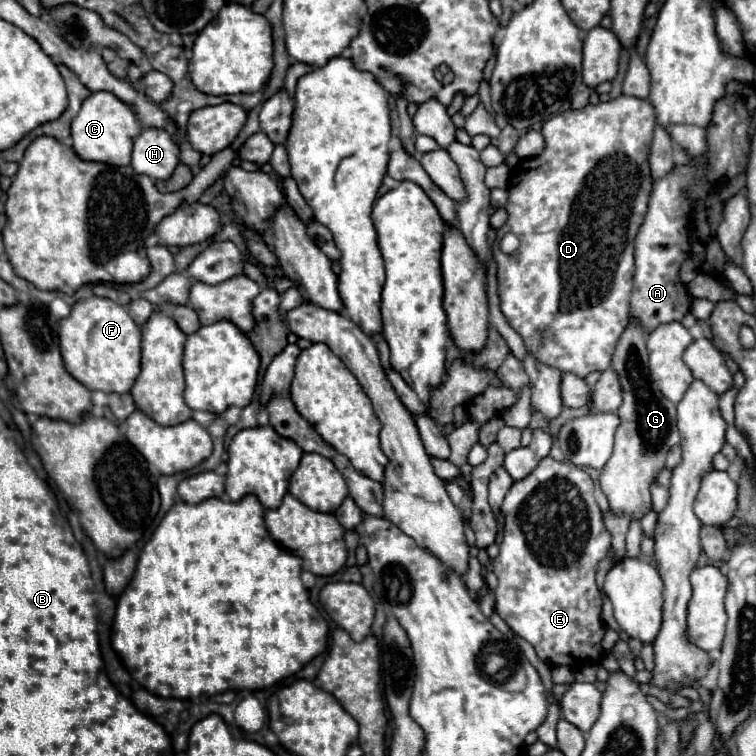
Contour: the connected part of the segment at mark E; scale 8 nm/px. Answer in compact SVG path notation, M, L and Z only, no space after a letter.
M546 457L526 479L520 479L510 487L506 507L502 503L502 513L506 519L504 539L500 543L500 553L494 559L494 573L498 577L498 587L494 591L496 613L516 635L526 639L550 667L568 665L572 671L580 671L586 665L596 665L604 657L600 645L604 623L600 617L602 597L594 573L598 561L608 555L610 533L606 531L600 507L594 501L592 477L576 465Z

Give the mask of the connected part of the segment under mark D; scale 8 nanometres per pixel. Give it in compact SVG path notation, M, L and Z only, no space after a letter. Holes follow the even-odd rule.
M620 95L614 101L598 103L598 105L586 105L580 111L564 111L552 119L548 119L542 125L542 135L546 139L546 149L532 157L520 161L520 165L514 169L510 187L508 187L508 221L498 229L498 237L492 245L494 259L498 263L498 295L500 295L500 307L512 329L524 339L526 349L538 357L542 363L548 363L550 367L556 367L564 373L576 373L578 377L586 377L592 371L604 371L610 367L612 353L616 349L618 337L628 325L630 317L630 283L634 275L634 235L638 233L638 227L642 225L642 219L648 211L648 199L652 193L652 177L650 177L650 143L652 133L656 125L656 111L650 105L648 99L632 97L632 95ZM504 233L514 233L520 239L520 247L514 253L502 253L498 243Z

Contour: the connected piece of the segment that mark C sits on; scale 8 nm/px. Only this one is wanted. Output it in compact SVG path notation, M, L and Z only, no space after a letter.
M96 91L86 103L82 103L80 113L72 123L72 139L74 151L84 161L102 161L110 165L130 165L134 139L140 135L142 125L134 115L134 109L128 103L122 103L114 93Z

